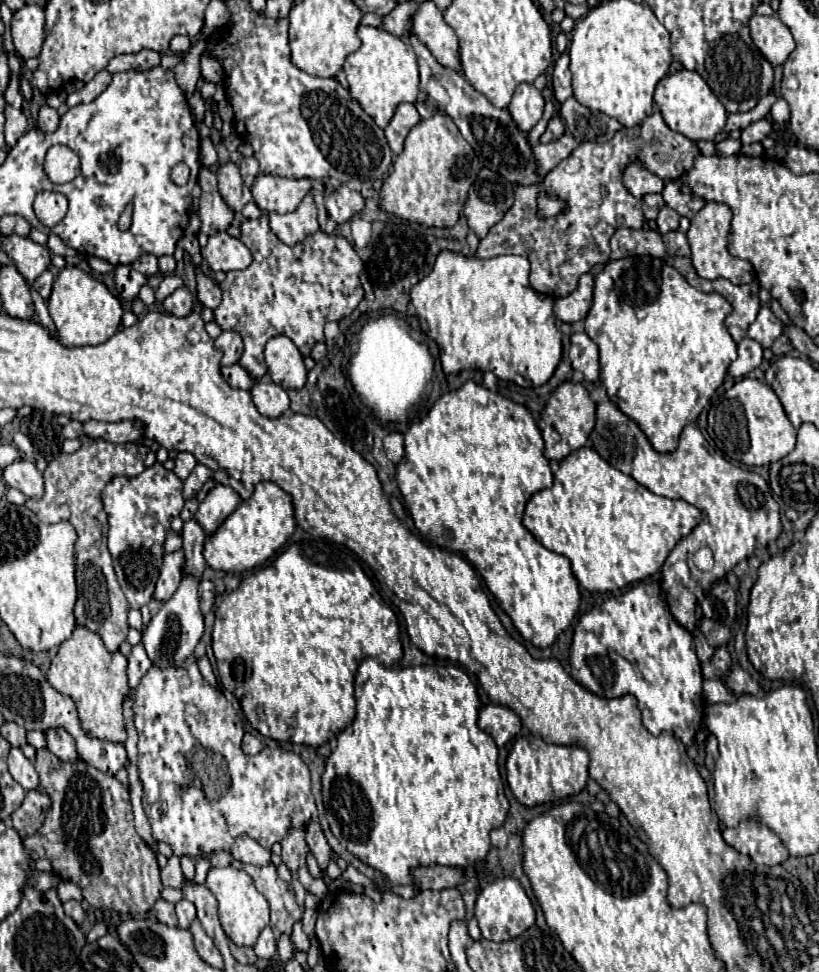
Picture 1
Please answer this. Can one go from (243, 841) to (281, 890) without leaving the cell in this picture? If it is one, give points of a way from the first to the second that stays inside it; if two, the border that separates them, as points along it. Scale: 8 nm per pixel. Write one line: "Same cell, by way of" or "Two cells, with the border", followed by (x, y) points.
Two cells, with the border (234, 860), (241, 861), (242, 863), (249, 863), (252, 865), (259, 866), (264, 866), (268, 865), (268, 863), (271, 863)

